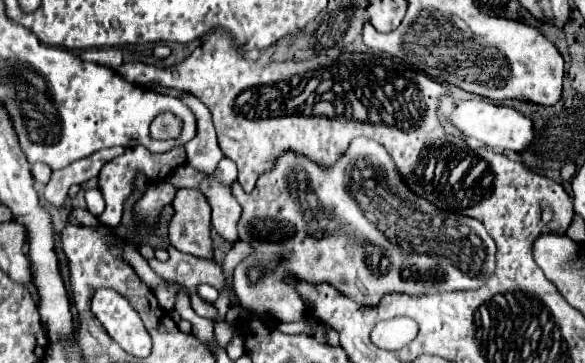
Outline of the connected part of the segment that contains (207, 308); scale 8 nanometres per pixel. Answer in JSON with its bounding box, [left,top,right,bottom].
[190,293,218,321]

